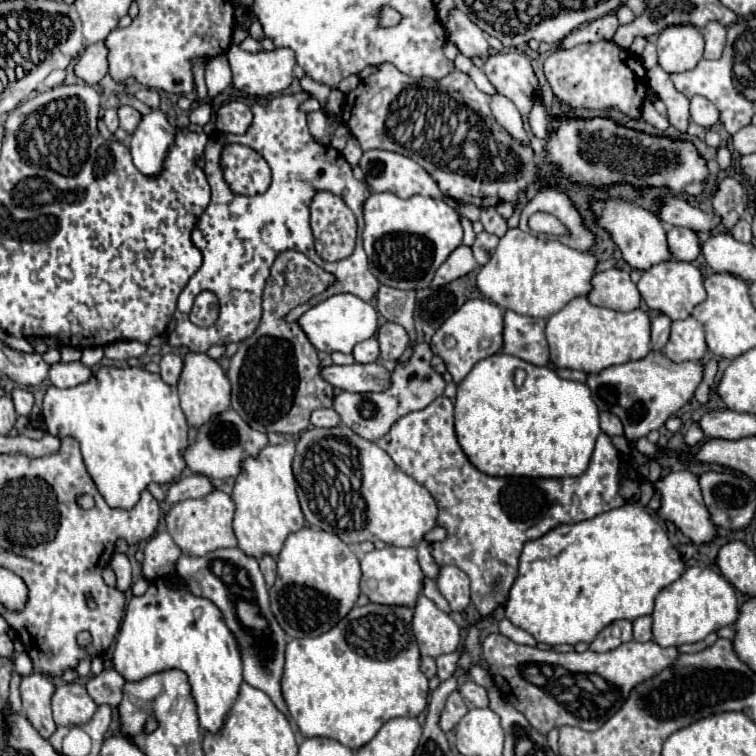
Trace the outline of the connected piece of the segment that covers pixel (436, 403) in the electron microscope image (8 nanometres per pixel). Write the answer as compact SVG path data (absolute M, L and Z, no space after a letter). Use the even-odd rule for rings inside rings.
M446 397L434 399L426 409L408 413L400 417L388 435L384 435L378 445L394 459L394 463L410 475L414 481L424 485L436 505L438 505L438 525L444 525L448 535L442 543L434 543L434 559L438 565L454 565L460 567L470 577L470 589L472 589L472 603L480 611L484 619L492 617L498 607L506 605L508 593L512 583L518 575L518 559L522 553L522 545L530 539L538 539L546 535L552 527L560 523L572 523L572 521L584 521L592 519L604 511L622 507L624 499L620 495L620 483L624 477L628 479L640 479L634 467L626 469L626 475L622 475L622 459L618 449L612 445L610 437L602 433L596 441L594 455L590 459L590 467L580 477L566 477L566 479L530 479L530 477L490 477L482 471L478 471L464 451L460 449L454 433L454 403ZM574 503L578 507L576 519L552 519L550 513L556 505L570 505Z

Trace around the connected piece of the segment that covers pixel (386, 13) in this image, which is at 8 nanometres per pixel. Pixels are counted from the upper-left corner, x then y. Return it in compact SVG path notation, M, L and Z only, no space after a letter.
M382 7L382 9L378 11L378 25L380 25L380 27L390 27L390 25L396 25L398 21L400 21L398 11L394 11L394 9L390 9L390 7Z

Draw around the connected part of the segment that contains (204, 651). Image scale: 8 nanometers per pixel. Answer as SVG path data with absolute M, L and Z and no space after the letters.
M162 579L150 583L144 595L130 599L112 659L116 671L128 683L170 669L184 671L196 701L198 723L204 733L220 731L242 685L240 651L234 635L222 621L218 607L212 601L194 597L186 585L172 589Z

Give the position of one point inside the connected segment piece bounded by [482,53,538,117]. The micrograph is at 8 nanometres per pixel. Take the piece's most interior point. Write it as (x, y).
(511, 73)

